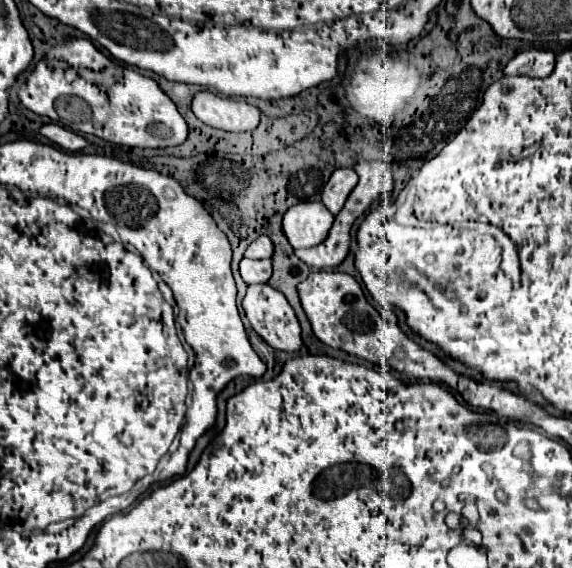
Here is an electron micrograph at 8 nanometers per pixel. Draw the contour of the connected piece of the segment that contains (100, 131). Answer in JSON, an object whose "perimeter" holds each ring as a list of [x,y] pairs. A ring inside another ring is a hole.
{"perimeter":[[[67,39],[53,43],[45,57],[37,61],[33,71],[25,77],[25,85],[17,91],[17,95],[21,105],[25,105],[29,111],[49,117],[57,125],[75,133],[89,133],[115,145],[141,149],[175,147],[187,139],[187,123],[177,111],[177,105],[161,91],[161,87],[151,77],[139,75],[129,67],[113,63],[89,39]]]}

